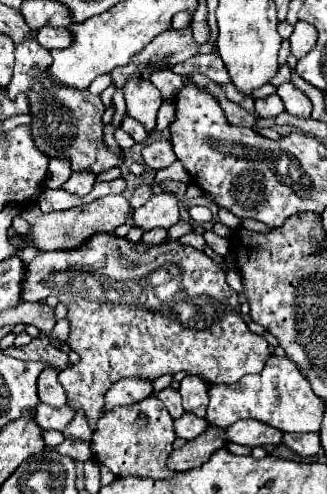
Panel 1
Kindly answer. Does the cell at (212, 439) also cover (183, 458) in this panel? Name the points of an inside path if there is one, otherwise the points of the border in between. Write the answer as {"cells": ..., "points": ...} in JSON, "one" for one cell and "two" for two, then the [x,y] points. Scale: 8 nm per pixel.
{"cells":"one","points":[[198,446]]}

